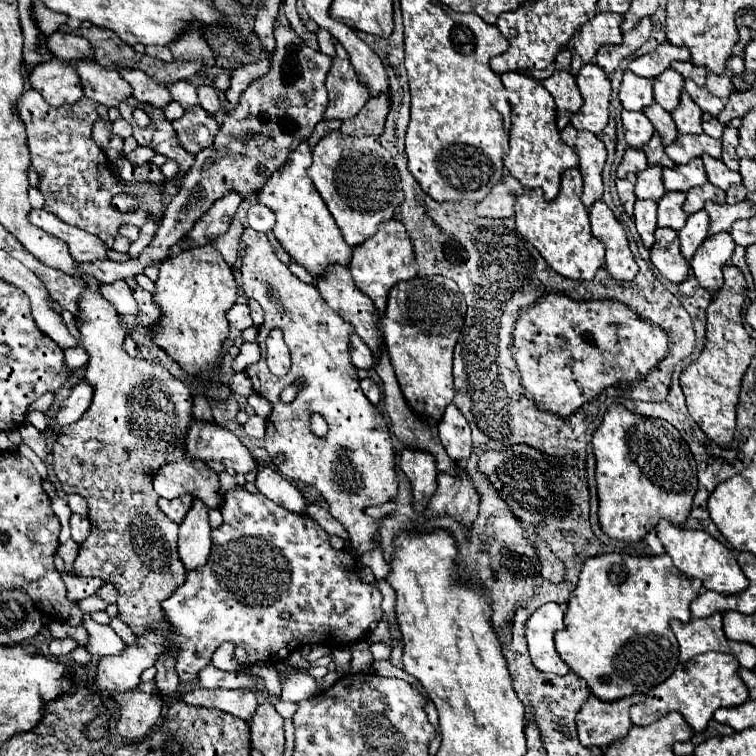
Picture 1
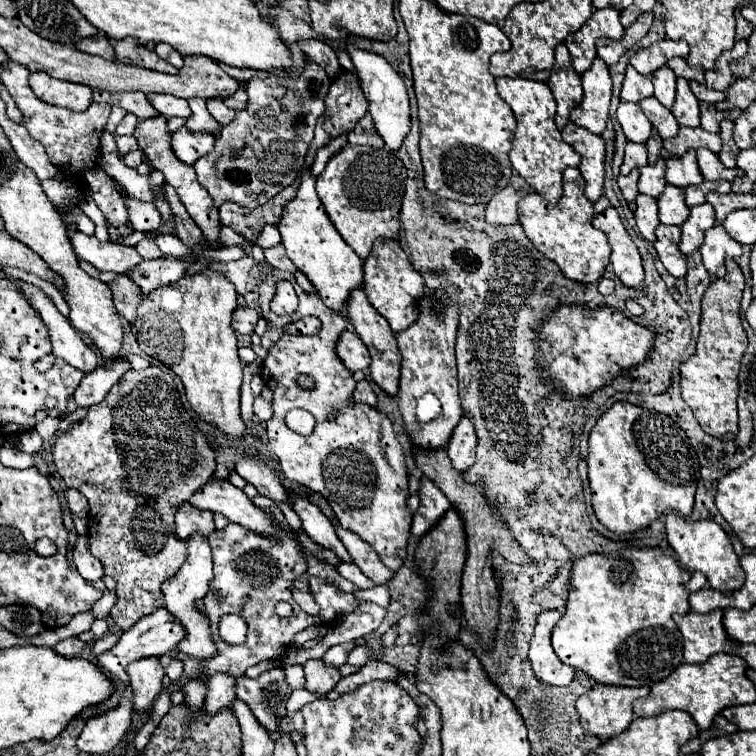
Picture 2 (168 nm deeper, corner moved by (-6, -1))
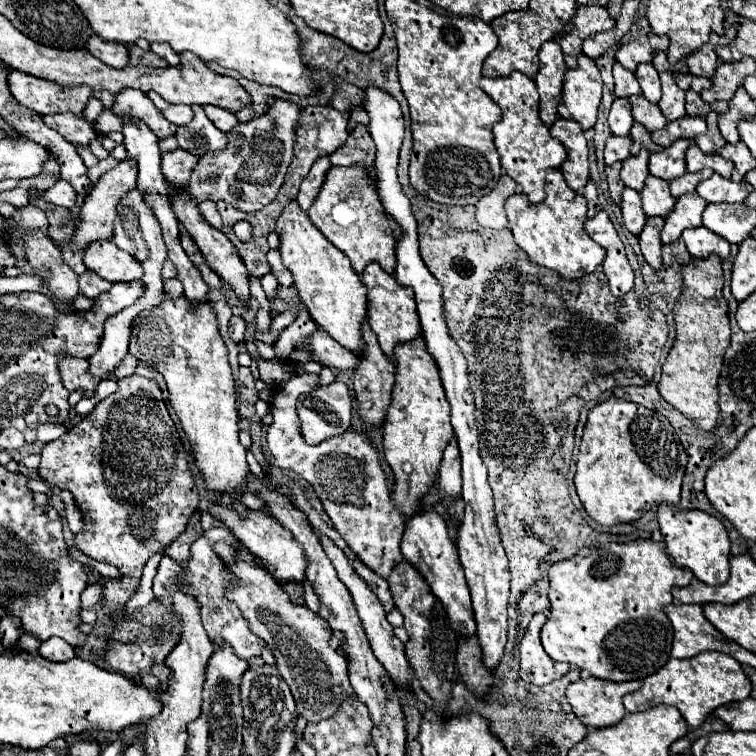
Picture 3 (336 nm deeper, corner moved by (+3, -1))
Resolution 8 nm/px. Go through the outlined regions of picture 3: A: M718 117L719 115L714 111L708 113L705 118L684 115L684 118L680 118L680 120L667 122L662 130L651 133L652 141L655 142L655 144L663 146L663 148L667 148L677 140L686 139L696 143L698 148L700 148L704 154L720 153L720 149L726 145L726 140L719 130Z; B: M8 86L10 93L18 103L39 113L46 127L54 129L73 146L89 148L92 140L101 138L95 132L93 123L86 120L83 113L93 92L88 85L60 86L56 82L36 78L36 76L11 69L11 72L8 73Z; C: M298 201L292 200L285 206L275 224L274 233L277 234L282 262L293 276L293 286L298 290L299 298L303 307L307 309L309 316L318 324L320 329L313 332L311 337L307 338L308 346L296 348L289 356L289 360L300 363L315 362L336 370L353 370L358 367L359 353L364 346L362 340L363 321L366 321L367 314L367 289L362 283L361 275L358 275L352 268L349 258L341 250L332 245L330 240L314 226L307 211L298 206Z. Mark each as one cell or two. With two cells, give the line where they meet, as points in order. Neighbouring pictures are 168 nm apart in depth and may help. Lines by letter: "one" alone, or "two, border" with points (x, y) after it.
A: two, border (705, 118), (707, 130), (699, 134), (694, 141)
B: two, border (82, 113), (65, 111), (41, 115)
C: two, border (320, 329), (324, 329), (337, 341), (357, 354)

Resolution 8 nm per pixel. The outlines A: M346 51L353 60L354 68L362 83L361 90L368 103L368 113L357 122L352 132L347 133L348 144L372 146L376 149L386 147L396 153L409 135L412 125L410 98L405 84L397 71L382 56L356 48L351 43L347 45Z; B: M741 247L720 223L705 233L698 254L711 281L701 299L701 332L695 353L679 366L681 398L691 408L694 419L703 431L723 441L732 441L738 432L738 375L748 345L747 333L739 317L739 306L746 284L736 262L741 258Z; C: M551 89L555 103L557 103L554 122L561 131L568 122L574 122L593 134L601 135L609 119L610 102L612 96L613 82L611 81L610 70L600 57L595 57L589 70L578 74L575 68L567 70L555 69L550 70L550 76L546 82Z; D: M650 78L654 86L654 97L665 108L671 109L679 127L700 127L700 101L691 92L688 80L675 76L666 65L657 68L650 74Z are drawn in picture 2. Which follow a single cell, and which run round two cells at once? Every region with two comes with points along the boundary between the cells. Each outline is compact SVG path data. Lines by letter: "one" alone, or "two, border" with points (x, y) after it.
A: two, border (369, 112), (374, 129), (384, 146)
B: two, border (735, 261), (728, 256), (723, 263), (725, 268), (724, 274), (711, 280)
C: two, border (580, 75), (582, 97), (580, 102), (569, 113), (570, 120)
D: two, border (678, 77), (675, 81), (675, 97), (670, 108)

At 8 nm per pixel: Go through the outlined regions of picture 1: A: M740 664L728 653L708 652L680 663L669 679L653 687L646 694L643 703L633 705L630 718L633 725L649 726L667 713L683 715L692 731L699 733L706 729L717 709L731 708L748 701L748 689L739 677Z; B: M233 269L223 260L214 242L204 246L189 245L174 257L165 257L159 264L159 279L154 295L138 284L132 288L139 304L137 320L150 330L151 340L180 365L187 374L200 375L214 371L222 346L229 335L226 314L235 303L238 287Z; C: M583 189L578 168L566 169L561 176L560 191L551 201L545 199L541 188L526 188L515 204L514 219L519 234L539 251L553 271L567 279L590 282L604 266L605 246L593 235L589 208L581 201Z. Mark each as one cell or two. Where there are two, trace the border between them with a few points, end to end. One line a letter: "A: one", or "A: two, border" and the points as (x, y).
A: one
B: two, border (152, 295), (154, 302), (161, 311), (161, 317), (150, 330)
C: one

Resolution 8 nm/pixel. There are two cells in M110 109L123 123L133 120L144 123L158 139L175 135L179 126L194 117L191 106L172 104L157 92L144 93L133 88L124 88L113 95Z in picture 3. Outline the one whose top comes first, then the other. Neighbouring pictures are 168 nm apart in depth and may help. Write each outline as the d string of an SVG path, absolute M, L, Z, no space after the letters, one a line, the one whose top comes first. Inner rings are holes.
M124 88L117 92L113 95L113 105L110 109L123 123L133 120L144 123L158 139L175 135L179 127L165 120L164 115L155 108L146 93L137 89Z
M149 91L145 93L155 108L164 115L164 119L172 122L172 124L182 126L183 124L188 124L189 120L194 117L194 111L191 106L166 102L157 92Z

